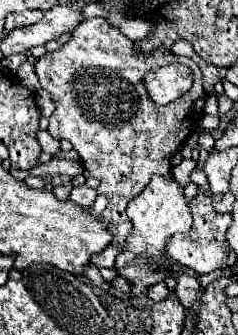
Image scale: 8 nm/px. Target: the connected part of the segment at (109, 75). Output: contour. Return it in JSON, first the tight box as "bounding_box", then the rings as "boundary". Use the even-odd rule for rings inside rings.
{"bounding_box":[35,17,207,269],"boundary":[[[93,17],[83,21],[59,51],[43,55],[35,63],[35,73],[55,103],[55,113],[49,117],[49,135],[53,139],[67,139],[79,153],[83,167],[101,181],[97,191],[109,201],[101,219],[113,229],[113,241],[107,251],[93,255],[91,263],[99,269],[115,269],[115,257],[132,231],[126,215],[127,203],[141,193],[153,175],[171,177],[169,155],[177,153],[199,127],[199,115],[207,99],[201,85],[201,69],[195,61],[173,53],[167,55],[167,51],[135,55],[131,39],[111,27],[107,19]],[[177,61],[191,67],[195,83],[183,99],[159,107],[147,97],[141,79],[147,71]]]}

